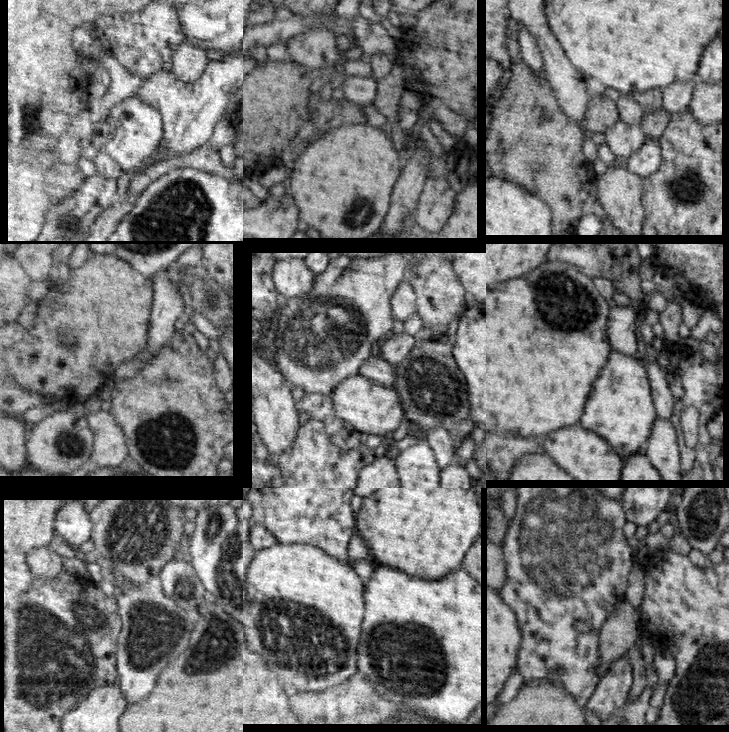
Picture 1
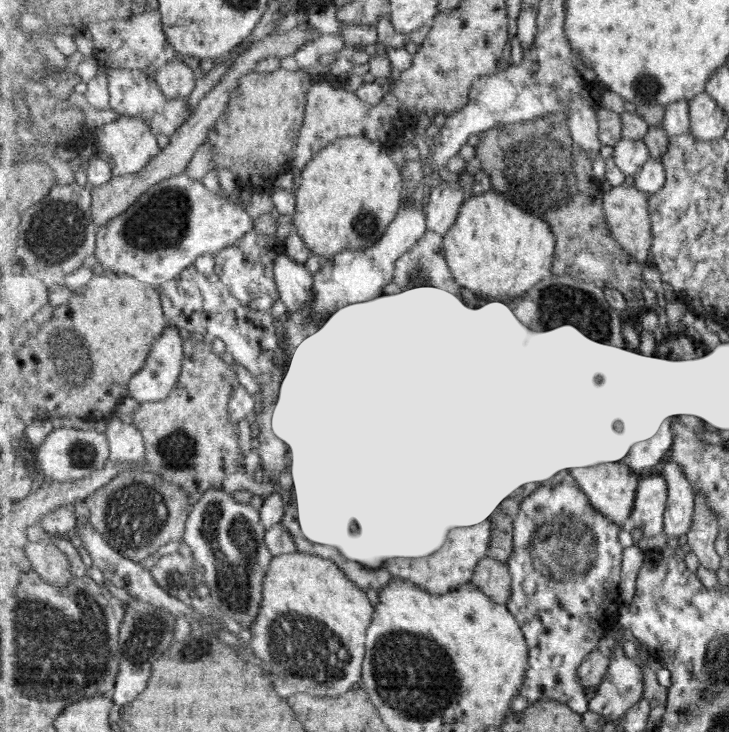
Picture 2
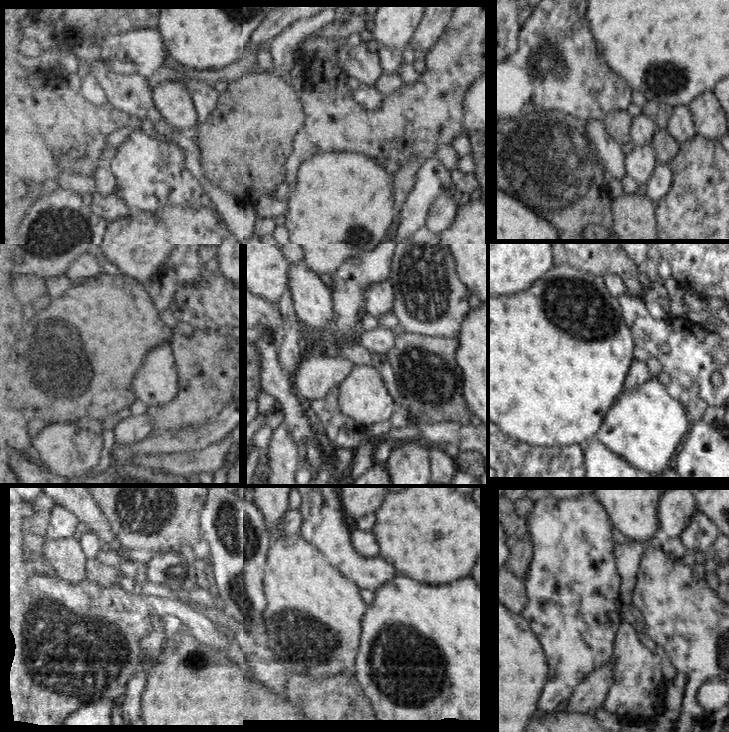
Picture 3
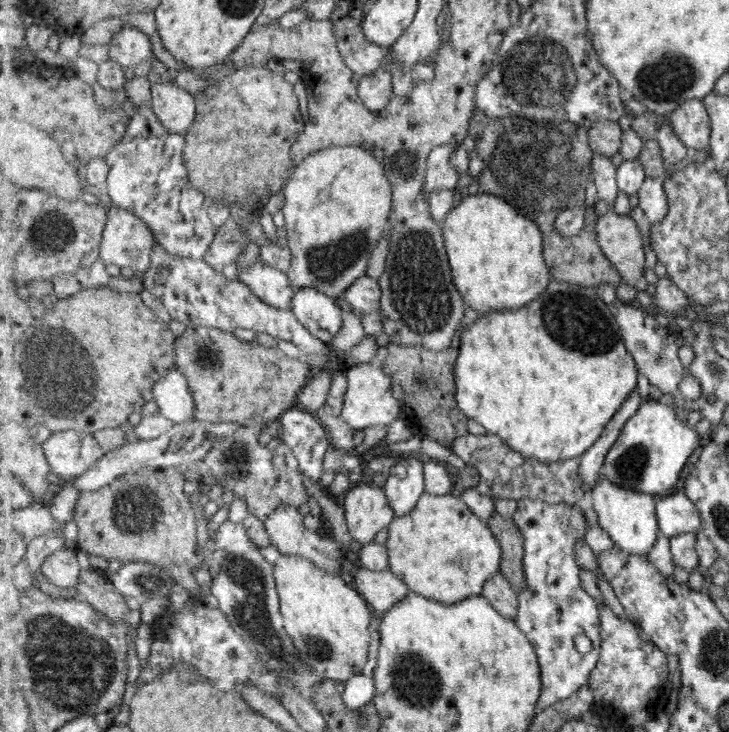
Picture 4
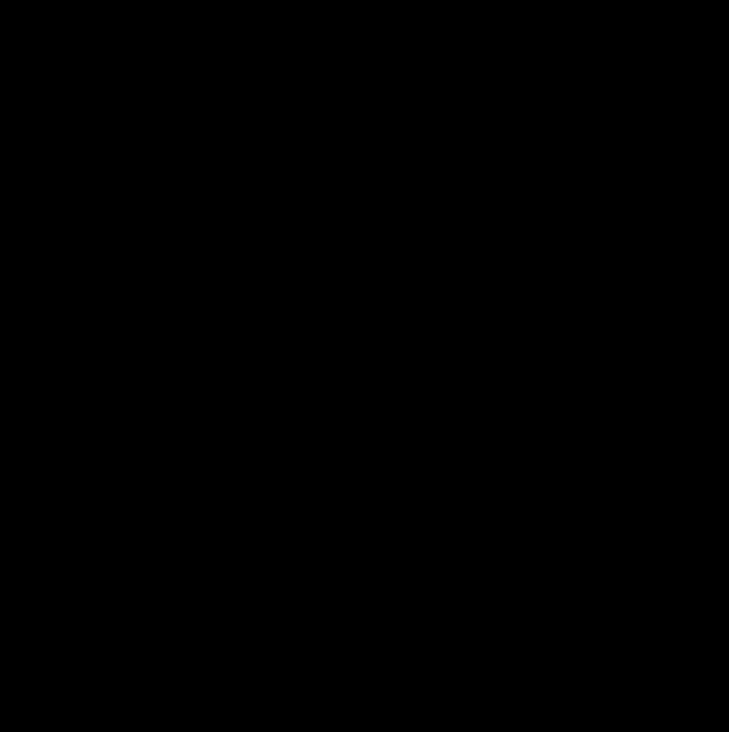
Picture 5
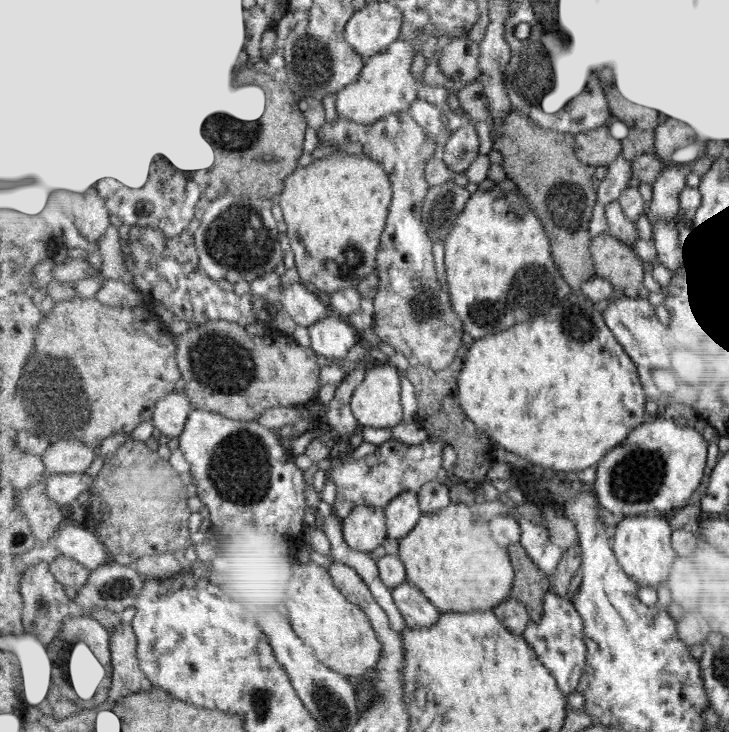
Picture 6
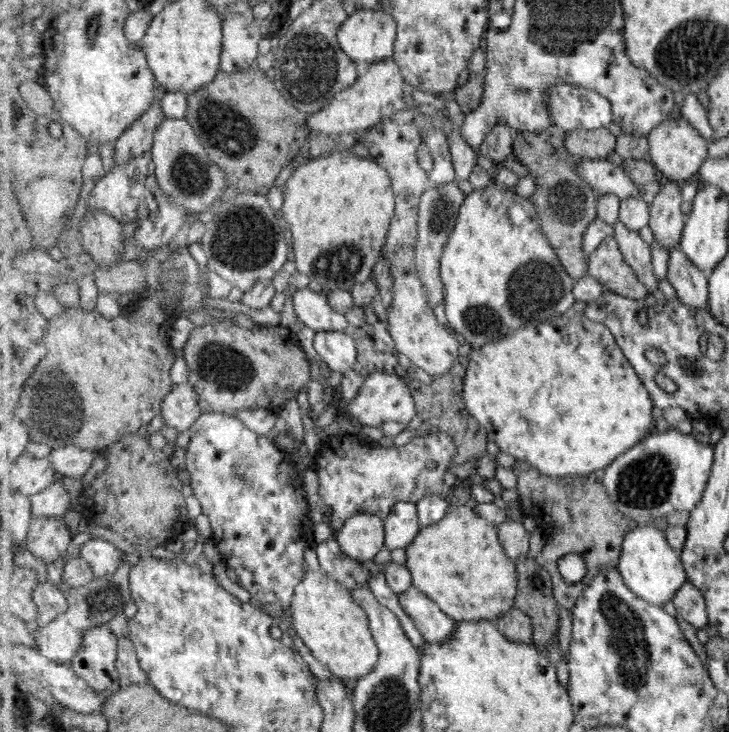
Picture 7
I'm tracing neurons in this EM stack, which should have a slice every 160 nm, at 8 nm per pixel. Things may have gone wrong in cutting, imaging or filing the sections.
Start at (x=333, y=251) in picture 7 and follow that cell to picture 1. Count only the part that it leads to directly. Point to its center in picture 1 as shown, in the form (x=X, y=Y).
(x=344, y=181)

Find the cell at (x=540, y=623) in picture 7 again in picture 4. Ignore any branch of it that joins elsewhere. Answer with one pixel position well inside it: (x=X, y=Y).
(x=505, y=527)

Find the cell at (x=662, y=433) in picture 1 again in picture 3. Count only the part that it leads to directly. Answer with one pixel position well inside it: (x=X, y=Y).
(x=702, y=533)

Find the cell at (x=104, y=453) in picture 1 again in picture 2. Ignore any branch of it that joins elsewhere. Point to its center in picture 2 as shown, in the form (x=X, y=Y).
(x=127, y=444)

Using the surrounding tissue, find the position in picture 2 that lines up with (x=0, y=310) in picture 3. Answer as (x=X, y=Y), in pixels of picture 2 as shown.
(x=4, y=316)

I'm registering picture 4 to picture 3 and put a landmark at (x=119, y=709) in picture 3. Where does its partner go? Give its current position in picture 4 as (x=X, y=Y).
(x=110, y=717)

